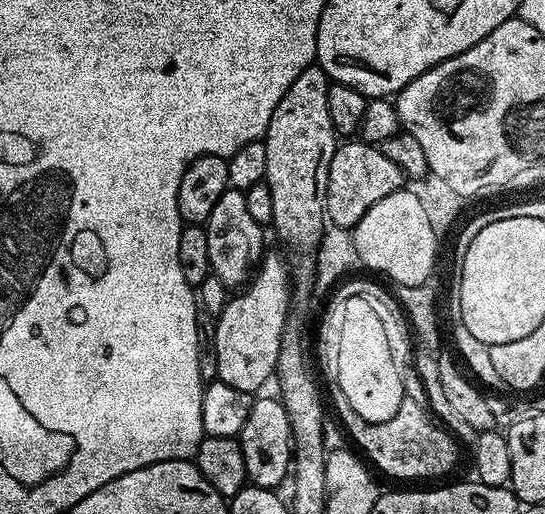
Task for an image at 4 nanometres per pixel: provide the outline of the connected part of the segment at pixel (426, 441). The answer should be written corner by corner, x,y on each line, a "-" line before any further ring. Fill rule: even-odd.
337,389
331,391
334,411
342,418
347,433
358,442
357,450
384,474
391,475
394,479
434,479
453,469
454,462
458,459
458,451
454,448
455,440
446,427
435,422
431,412
423,404
403,398
392,421
369,423
364,421
364,417
360,417
356,409
352,409
352,405
348,405
348,395

